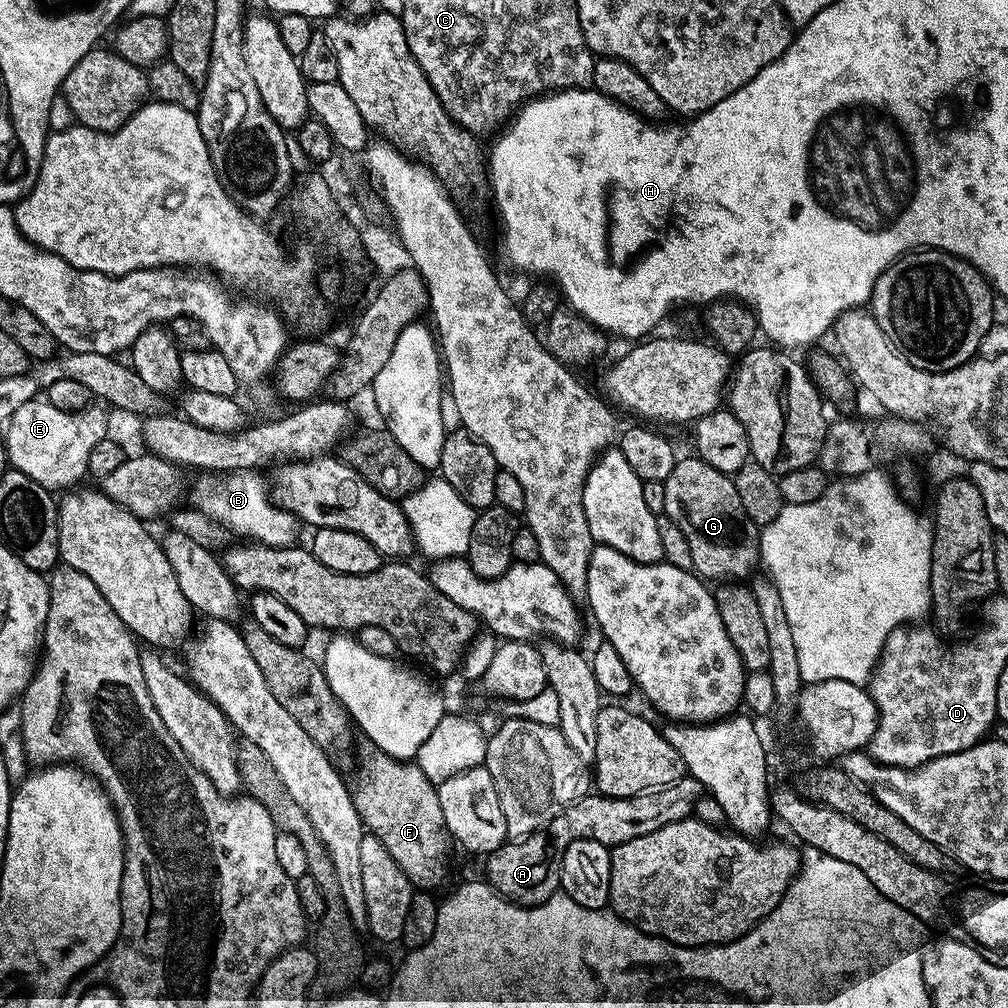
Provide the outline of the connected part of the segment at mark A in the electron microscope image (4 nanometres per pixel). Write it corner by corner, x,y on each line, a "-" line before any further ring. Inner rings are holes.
685,774
681,780
675,780
673,784
668,785
666,788
658,788
651,792
643,792
637,796
627,796
626,798
614,798
613,796
602,796
599,794
583,796
580,800
574,801
569,808
565,808
562,814
555,816
545,828
540,829
538,832
533,832
532,835
525,838
525,840
513,839
511,842
503,844
498,850
487,853
486,860
488,860
488,865
485,866
485,874
483,873
483,875
486,877
487,884
489,884
499,896
504,897
509,904
520,904
523,908
533,908
535,904
546,902
551,896
557,895
558,889
560,888
560,863
566,854
566,846
570,846
570,842
574,842
575,840
597,840
603,844
615,846
622,842
630,842
630,838
642,838
642,834
654,834
654,830
662,830
662,826
670,826
679,820
689,819
689,817
693,815
696,804
700,801
701,795
702,789
700,783
698,783
694,777

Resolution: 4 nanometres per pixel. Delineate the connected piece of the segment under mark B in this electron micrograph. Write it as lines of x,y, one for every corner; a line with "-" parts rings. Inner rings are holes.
256,470
201,475
201,480
192,488
191,507
255,543
267,544
270,548
291,548
297,543
301,521
295,513
287,512
274,502
269,485
268,488
264,485
260,475

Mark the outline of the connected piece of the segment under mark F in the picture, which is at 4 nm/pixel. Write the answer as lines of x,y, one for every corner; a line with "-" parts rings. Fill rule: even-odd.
361,743
360,765
356,768
356,781
351,781
352,801
360,815
360,821
371,835
377,836
390,850
390,858
398,862
398,866
406,874
413,886
420,890
436,890
436,887
448,876
448,844
450,837
444,827
442,818
442,802
438,802
437,785
421,770
416,762
395,760
372,744

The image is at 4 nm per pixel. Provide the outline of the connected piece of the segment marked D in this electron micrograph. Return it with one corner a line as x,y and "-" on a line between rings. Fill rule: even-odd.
982,616
982,623
973,636
961,648
952,648
949,652
935,627
916,627
920,626
896,628
888,635
872,678
866,685
880,712
904,712
906,704
916,704
916,724
906,726
904,732
896,732
894,724
884,724
879,717
872,741
868,743
868,755
891,768
917,768
934,758
973,748
989,735
992,723
994,726
998,720
996,695
1002,668
992,668
992,672
988,672
988,664
980,668
984,636
996,628
992,616
-
948,666
952,668
950,680

